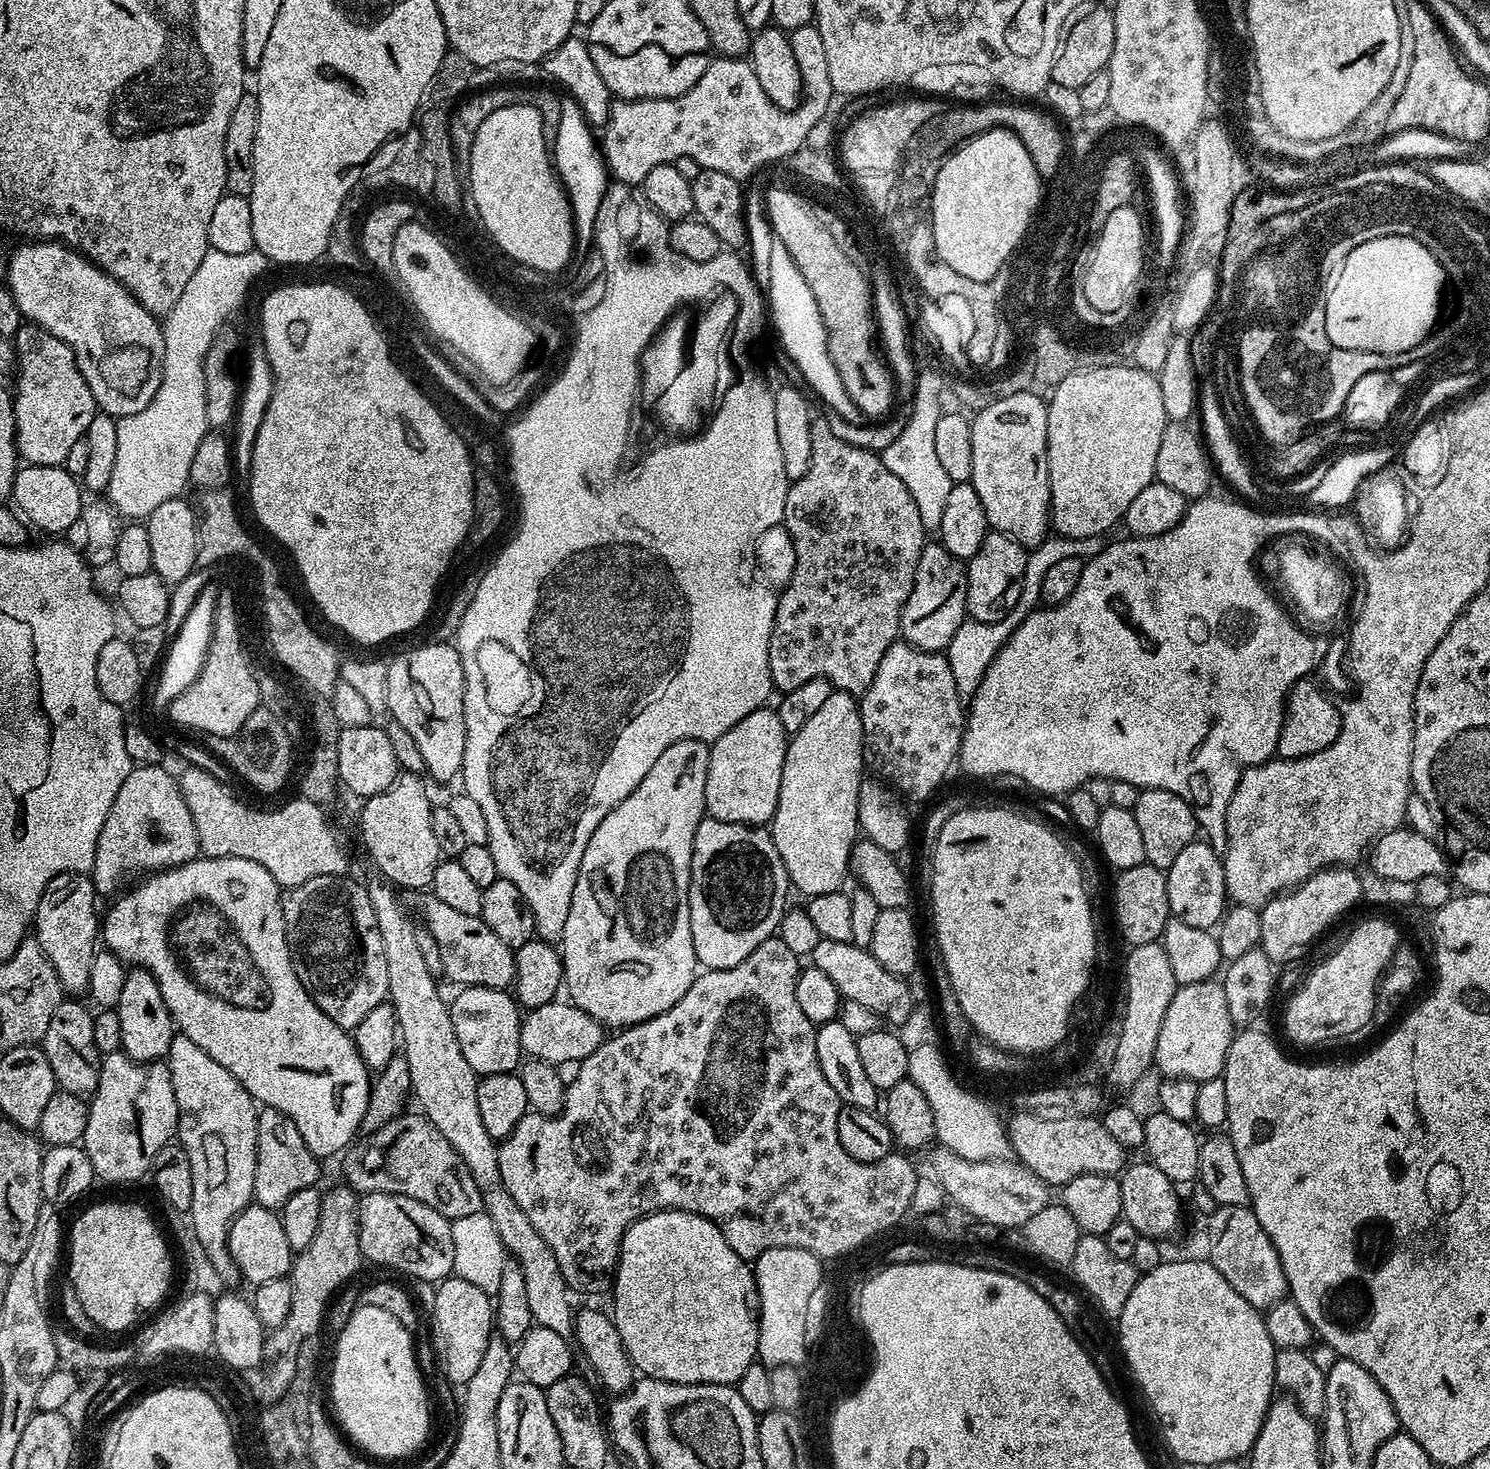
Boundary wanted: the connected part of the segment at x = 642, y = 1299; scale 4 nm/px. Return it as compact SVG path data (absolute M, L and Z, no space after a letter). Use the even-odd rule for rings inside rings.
M651 1212L636 1220L626 1230L624 1240L620 1244L620 1263L614 1269L614 1287L611 1289L612 1308L616 1329L622 1338L624 1351L632 1360L632 1367L637 1373L654 1380L665 1380L671 1384L727 1384L735 1385L737 1380L746 1374L746 1370L758 1360L758 1338L760 1337L760 1321L758 1319L758 1304L756 1291L756 1274L753 1265L744 1260L734 1250L730 1250L730 1242L706 1218L693 1212Z

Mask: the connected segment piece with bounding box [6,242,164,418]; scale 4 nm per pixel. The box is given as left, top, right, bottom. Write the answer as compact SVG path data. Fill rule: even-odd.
M24 242L20 249L8 260L8 281L6 287L21 317L25 321L42 326L62 338L78 362L78 370L90 386L99 411L112 418L133 416L146 406L158 394L164 369L164 330L161 321L151 312L147 312L137 300L121 286L113 276L109 276L99 264L76 251L75 248L55 242Z

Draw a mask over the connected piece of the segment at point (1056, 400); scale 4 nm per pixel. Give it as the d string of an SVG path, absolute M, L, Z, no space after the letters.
M1119 362L1106 365L1104 368L1087 368L1074 371L1063 378L1060 384L1051 389L1052 400L1048 405L1048 477L1050 478L1050 498L1052 499L1051 527L1055 535L1065 536L1066 539L1086 539L1091 536L1105 535L1107 528L1119 525L1123 521L1130 502L1134 501L1148 484L1156 480L1156 463L1158 462L1158 446L1162 443L1162 430L1166 423L1164 407L1162 406L1162 390L1160 381L1144 368L1137 368L1131 363Z

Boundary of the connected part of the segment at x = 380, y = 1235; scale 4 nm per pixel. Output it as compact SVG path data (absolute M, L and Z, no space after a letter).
M370 1192L358 1200L358 1231L360 1255L372 1264L405 1272L416 1280L439 1282L453 1275L454 1244L453 1221L447 1220L438 1210L430 1210L414 1198L402 1194Z

